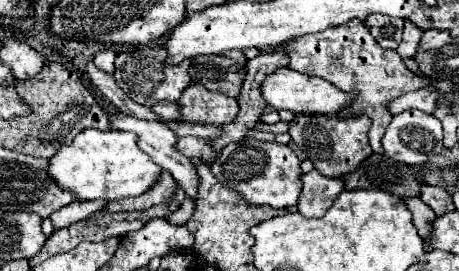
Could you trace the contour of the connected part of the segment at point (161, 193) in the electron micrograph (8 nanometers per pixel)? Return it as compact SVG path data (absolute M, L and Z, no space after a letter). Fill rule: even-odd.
M161 172L161 180L147 190L143 196L139 198L127 198L127 200L117 200L117 202L109 202L107 208L103 212L121 212L121 210L147 210L155 204L167 202L177 190L177 182L169 172Z

